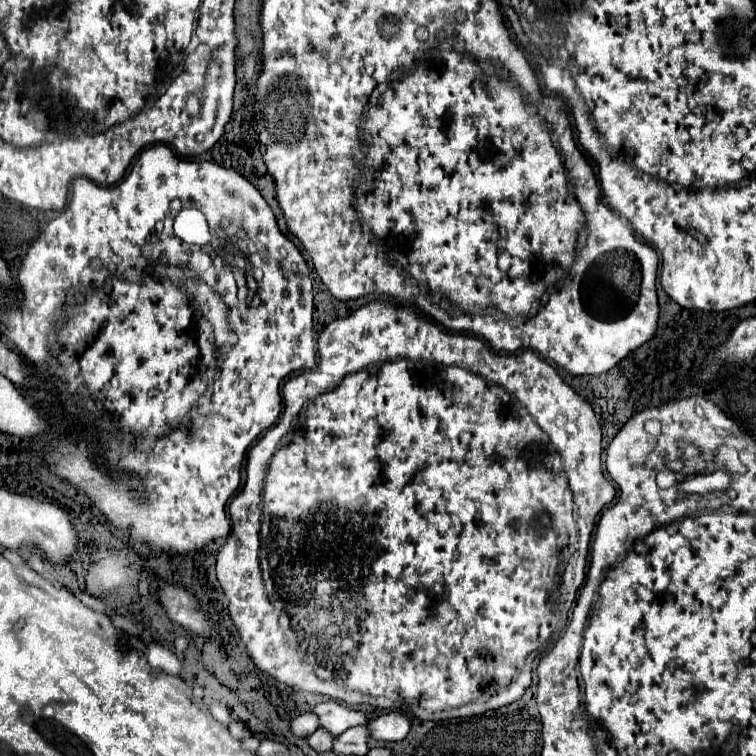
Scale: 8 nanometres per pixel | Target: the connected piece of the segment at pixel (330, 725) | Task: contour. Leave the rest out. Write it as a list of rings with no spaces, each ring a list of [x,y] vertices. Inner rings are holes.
[[[326,700],[312,708],[312,712],[318,714],[322,728],[326,728],[330,734],[338,736],[346,732],[352,726],[368,724],[368,714],[356,708],[348,708],[338,700]]]

